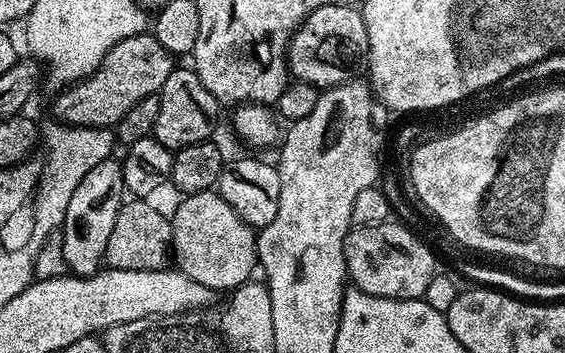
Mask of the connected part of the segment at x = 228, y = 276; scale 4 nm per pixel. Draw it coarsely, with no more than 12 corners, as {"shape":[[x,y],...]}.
{"shape":[[218,191],[170,214],[174,268],[216,291],[252,280],[256,230]]}

